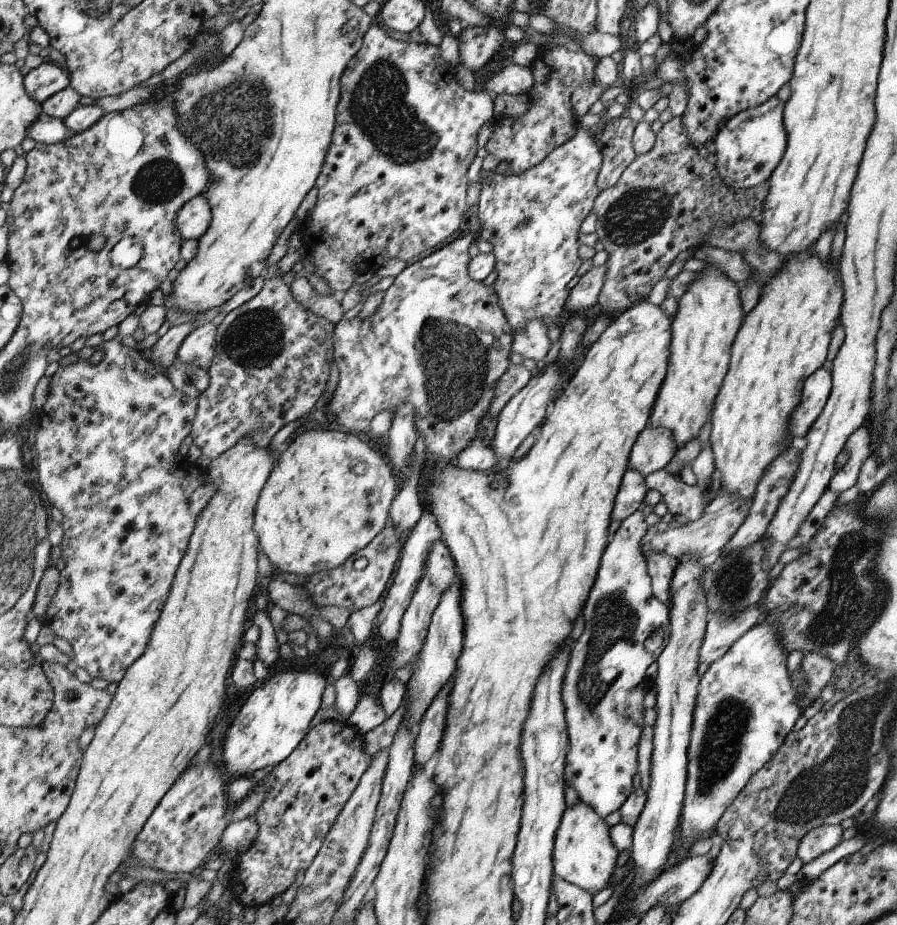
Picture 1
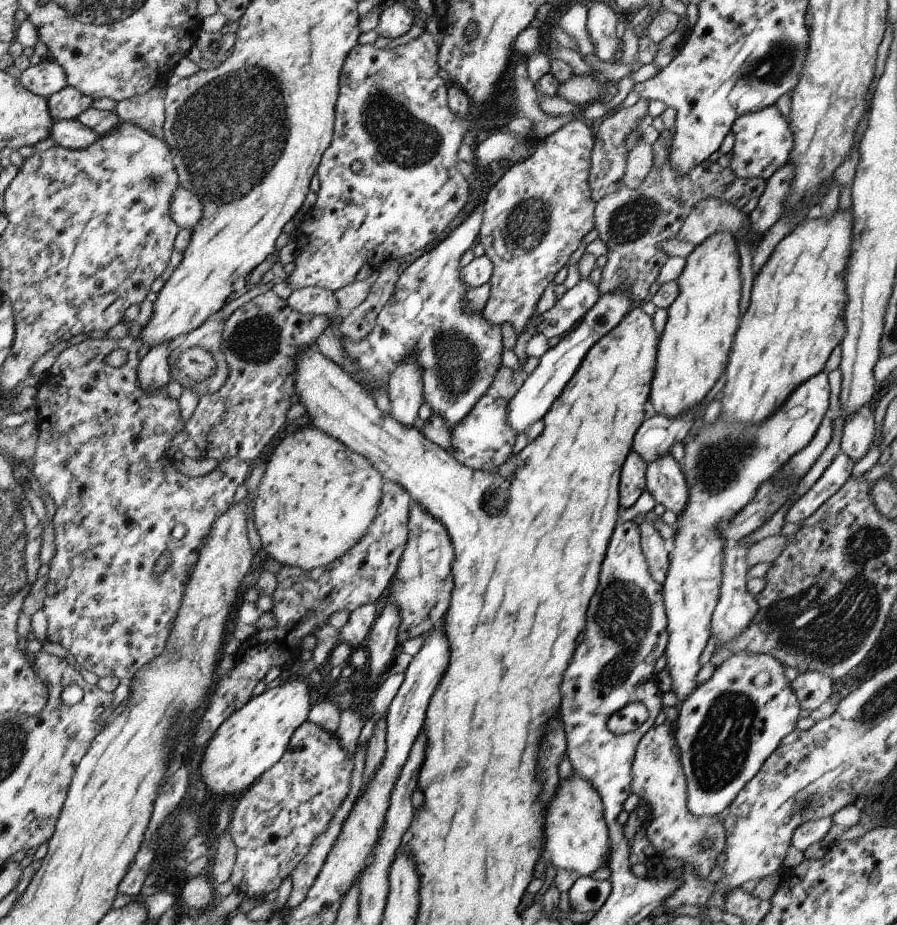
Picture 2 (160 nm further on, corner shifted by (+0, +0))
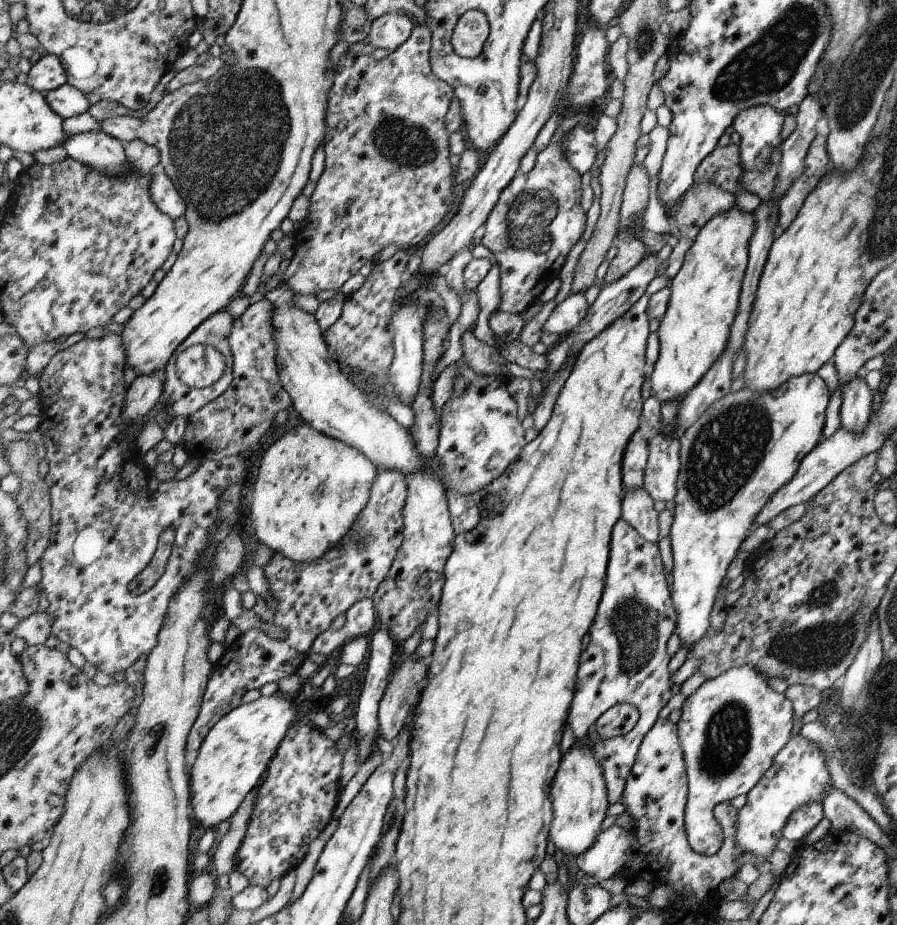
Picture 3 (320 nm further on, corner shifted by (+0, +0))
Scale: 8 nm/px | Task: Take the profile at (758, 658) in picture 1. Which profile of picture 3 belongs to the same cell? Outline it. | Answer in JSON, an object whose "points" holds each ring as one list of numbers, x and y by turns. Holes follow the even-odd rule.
{"points":[[738,666,731,668,726,671,724,674,717,676,716,679,710,679,704,681,704,684,691,694,683,703,681,707,682,715,677,723,680,731,680,741,681,747,684,749,685,755,685,764,688,767,688,807,685,811,685,829,686,829,686,838,690,847,701,855,712,855,714,854,722,844,724,840,724,832,721,828,721,824,717,821,717,817,714,815,716,806,718,803,724,803,726,801,731,801,736,796,740,794,748,794,753,790,754,787,760,782,765,776,765,772,773,764,773,760,776,758,778,752,786,746,786,743,791,739,790,734,792,734,792,702,786,696,785,693,778,693,772,690,768,686,768,679,760,671,753,668,753,666]]}

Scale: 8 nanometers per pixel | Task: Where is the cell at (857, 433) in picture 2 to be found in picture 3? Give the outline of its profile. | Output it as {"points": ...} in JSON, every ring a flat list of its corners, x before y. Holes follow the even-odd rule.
{"points":[[864,373,857,374,848,380,841,394,841,426,849,431,863,431,873,414,872,399,874,392,870,390]]}

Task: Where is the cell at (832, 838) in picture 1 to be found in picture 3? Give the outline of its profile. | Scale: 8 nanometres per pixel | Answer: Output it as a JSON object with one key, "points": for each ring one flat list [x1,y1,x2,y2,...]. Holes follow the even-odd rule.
{"points":[[818,801,798,807,785,824,782,836,795,843,801,843,802,839,825,816,824,805]]}

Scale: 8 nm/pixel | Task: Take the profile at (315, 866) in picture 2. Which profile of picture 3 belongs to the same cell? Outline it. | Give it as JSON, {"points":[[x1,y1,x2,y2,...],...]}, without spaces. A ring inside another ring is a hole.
{"points":[[332,817,326,828,320,833,320,836,309,844,309,851,306,852,304,860,296,867,296,882,292,889,292,896,290,897,290,904,295,902,302,896,310,880,314,876,314,869,316,862,319,859,320,853,323,851,325,844,332,838,338,826,338,819]]}

